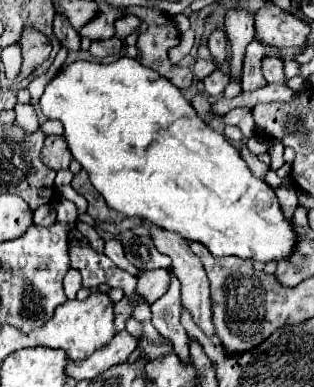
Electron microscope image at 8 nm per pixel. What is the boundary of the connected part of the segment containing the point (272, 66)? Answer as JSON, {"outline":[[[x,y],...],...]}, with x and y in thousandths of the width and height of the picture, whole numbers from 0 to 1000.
{"outline":[[[847,147],[834,158],[834,183],[841,183],[841,199],[854,214],[917,209],[904,194],[904,158],[885,147]]]}

